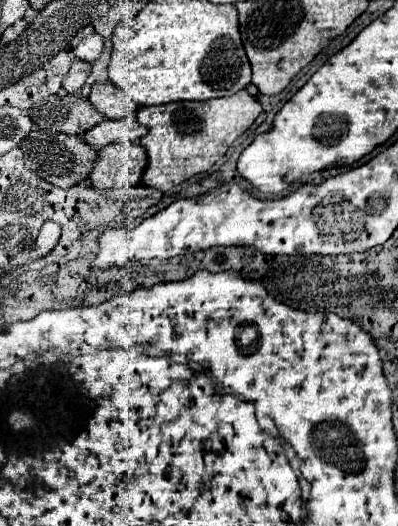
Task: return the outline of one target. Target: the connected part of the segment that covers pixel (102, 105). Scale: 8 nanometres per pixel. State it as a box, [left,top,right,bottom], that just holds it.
[89,82,137,118]

